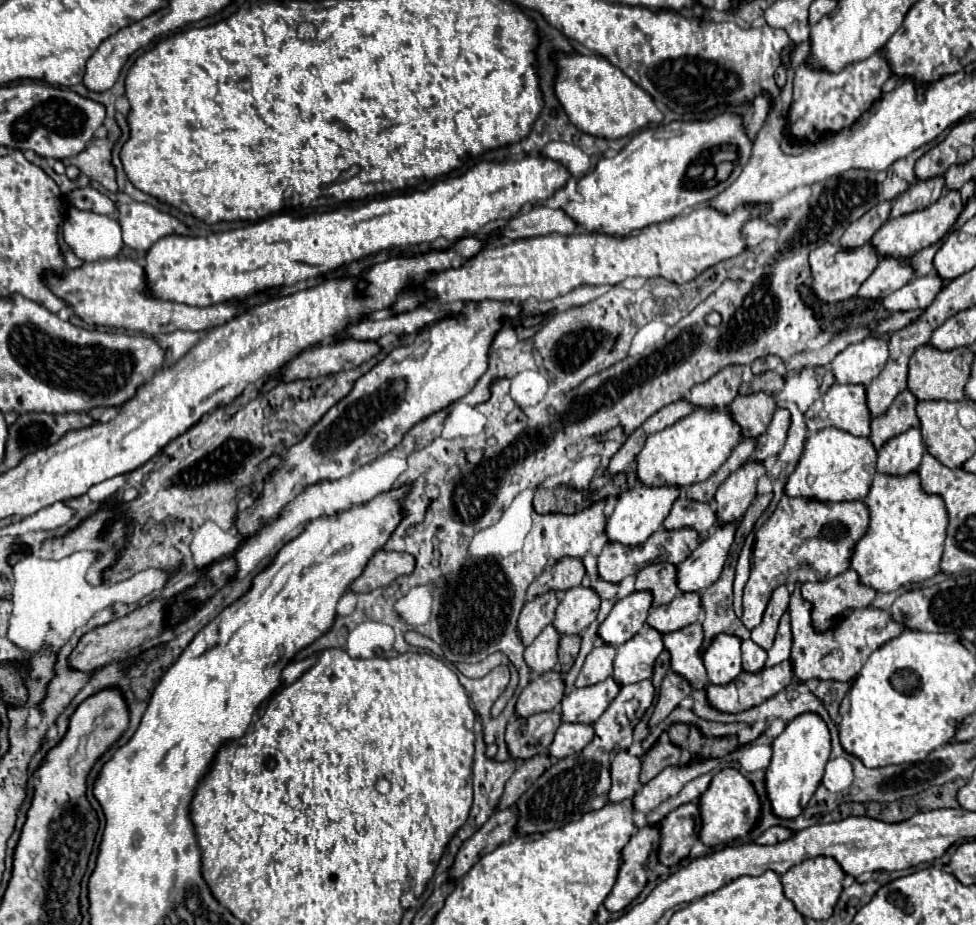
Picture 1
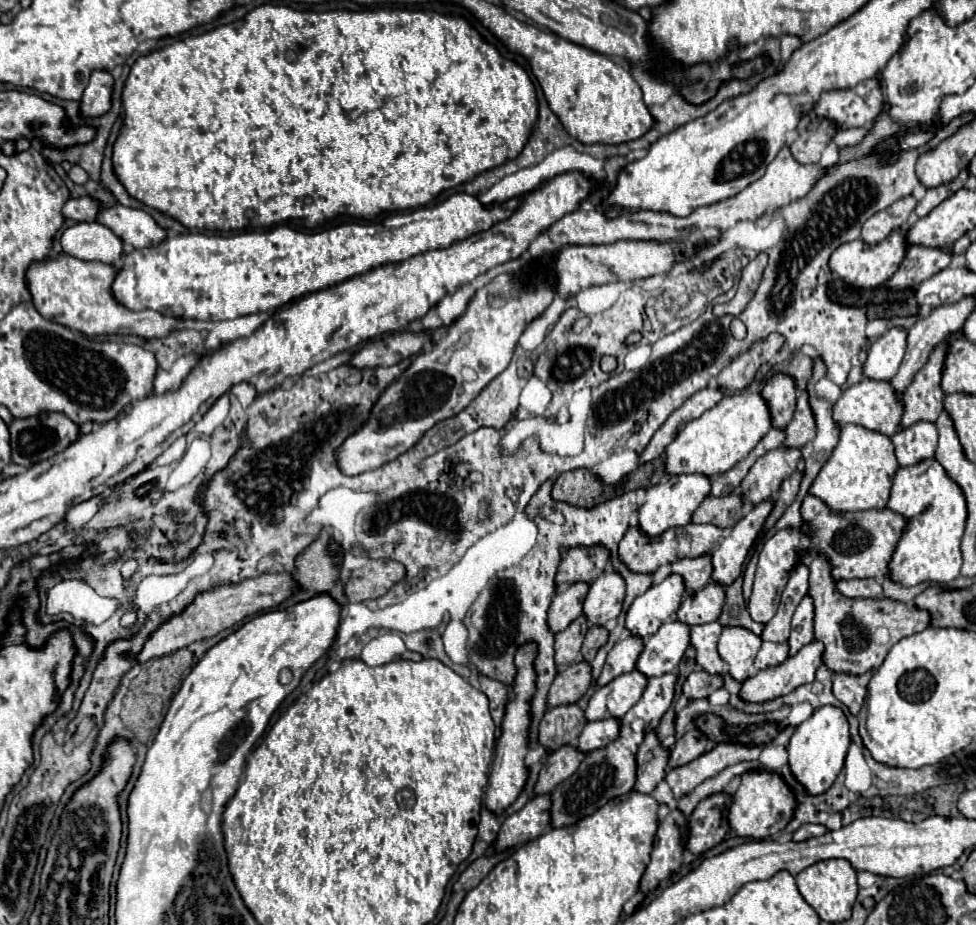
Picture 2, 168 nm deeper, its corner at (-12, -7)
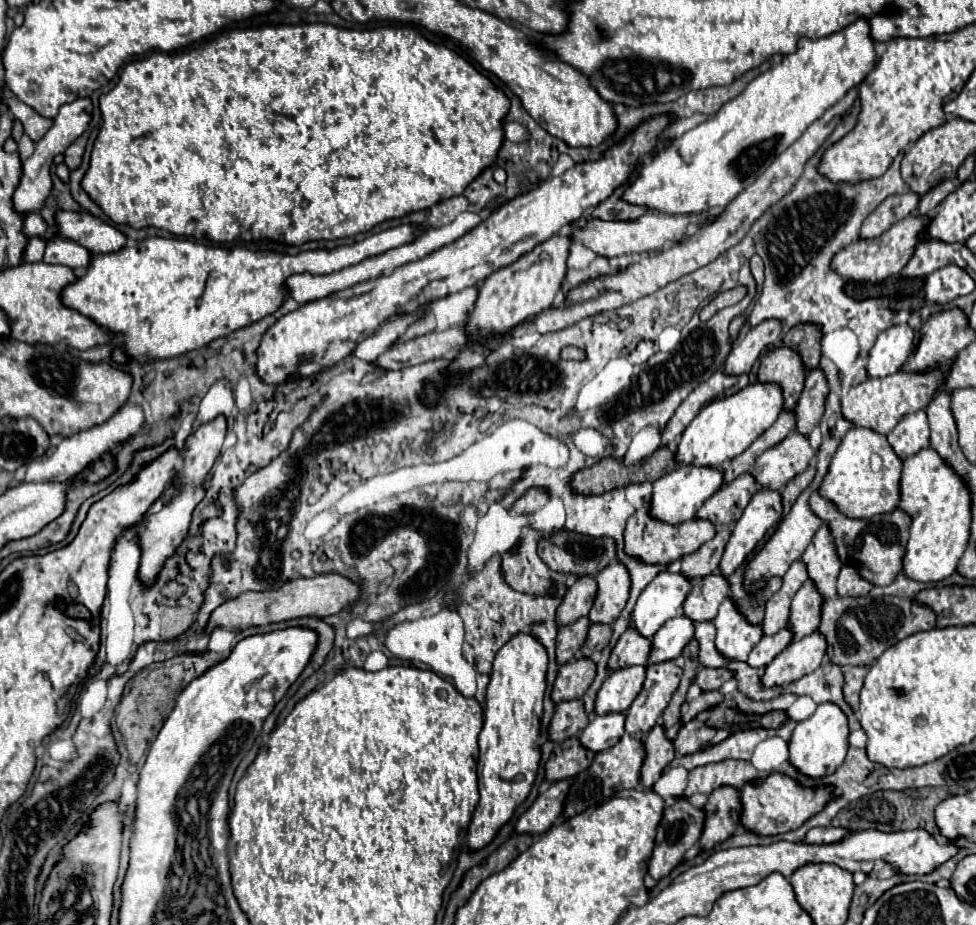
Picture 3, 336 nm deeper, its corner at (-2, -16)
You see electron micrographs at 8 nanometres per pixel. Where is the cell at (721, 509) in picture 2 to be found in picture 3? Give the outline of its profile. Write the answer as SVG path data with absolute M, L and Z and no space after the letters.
M746 472L736 480L728 482L726 486L722 486L712 498L708 498L696 516L706 518L716 526L720 524L728 526L742 516L744 508L748 506L750 498L756 494L758 488L760 486L754 480L754 476Z

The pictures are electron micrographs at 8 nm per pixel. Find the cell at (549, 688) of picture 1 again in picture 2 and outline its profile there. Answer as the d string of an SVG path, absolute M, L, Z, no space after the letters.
M572 663L570 667L562 669L548 691L548 709L576 703L590 687L590 681L592 675L588 663Z

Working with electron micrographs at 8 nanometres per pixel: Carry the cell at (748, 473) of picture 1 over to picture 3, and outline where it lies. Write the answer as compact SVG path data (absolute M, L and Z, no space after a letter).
M794 430L780 444L762 452L750 472L764 488L782 490L796 474L808 468L814 456L816 450L810 446L808 436Z

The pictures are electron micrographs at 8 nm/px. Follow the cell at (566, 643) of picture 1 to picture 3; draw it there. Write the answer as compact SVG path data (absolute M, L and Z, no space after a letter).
M592 624L590 632L588 632L588 638L584 642L582 654L592 656L592 654L604 650L608 646L610 638L612 638L612 626L608 626L608 624Z

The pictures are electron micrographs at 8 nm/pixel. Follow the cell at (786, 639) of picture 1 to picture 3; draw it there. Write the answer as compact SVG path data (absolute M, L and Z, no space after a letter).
M808 578L802 588L796 592L790 608L790 626L794 632L794 640L800 640L812 634L822 620L822 602L824 596L816 588L816 584Z

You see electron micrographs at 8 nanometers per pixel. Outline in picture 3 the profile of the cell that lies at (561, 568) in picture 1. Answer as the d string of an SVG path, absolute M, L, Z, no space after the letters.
M562 528L562 530L550 534L548 538L538 540L538 556L546 562L548 568L552 568L556 572L572 572L578 576L596 574L604 566L608 566L612 560L616 560L616 542L614 542L614 538L606 538L606 536L592 538L592 536L584 536L584 534Z

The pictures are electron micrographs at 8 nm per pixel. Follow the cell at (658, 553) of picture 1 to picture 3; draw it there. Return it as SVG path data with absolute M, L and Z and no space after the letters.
M650 496L644 500L642 508L638 508L630 516L626 524L626 532L624 532L628 554L640 556L640 560L644 560L646 564L670 564L686 554L696 552L704 542L712 540L714 536L716 536L716 526L704 518L692 518L680 524L668 524L650 516Z

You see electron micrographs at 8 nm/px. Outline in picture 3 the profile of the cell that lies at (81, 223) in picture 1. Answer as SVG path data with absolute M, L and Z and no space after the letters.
M50 240L46 246L44 262L48 264L62 264L74 270L76 276L82 276L92 260L92 254L86 248L80 248L80 244L72 240Z

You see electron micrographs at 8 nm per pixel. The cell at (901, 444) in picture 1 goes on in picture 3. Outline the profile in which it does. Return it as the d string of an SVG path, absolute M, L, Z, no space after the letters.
M924 410L906 414L888 434L888 442L900 458L908 458L918 450L922 450L924 446L930 446L928 438L930 438L930 428Z

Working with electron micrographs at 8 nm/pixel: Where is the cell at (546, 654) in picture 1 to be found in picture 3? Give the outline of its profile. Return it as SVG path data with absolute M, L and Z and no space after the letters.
M582 616L574 624L566 624L560 628L556 638L558 664L566 664L568 660L576 660L582 656L582 644L586 640L590 624L592 622L586 616Z

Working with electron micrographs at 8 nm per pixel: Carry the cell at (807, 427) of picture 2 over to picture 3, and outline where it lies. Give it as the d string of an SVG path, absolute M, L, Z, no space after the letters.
M814 368L808 372L806 386L802 398L796 404L796 430L800 434L810 434L814 426L818 426L820 418L824 416L824 404L828 396L828 380L822 368Z

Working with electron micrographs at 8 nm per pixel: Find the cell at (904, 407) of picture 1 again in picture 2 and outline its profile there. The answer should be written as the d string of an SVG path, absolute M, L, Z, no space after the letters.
M938 345L928 363L918 371L914 377L912 385L904 391L902 405L904 405L904 415L900 419L900 431L920 423L920 421L930 421L934 423L938 415L942 413L942 389L938 387L940 377L942 377L942 351L946 351L946 345Z

